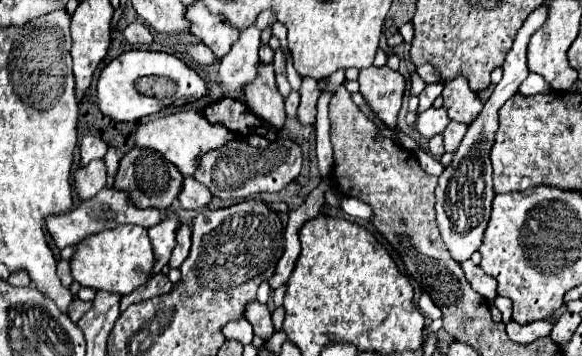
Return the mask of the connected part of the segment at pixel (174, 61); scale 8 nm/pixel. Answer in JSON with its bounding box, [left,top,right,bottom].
[97,49,207,121]

